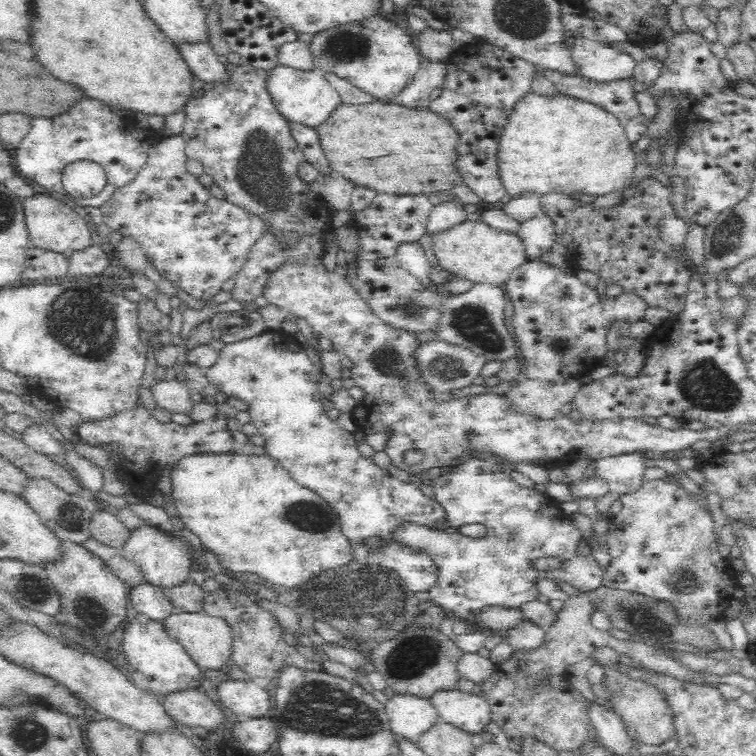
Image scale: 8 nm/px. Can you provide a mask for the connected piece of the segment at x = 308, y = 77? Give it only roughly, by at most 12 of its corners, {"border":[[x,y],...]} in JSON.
{"border":[[283,64],[268,70],[278,112],[322,126],[342,97],[322,73]]}

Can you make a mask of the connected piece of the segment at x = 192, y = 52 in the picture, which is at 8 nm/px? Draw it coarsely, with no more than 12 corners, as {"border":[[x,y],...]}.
{"border":[[210,42],[175,44],[193,80],[226,82],[230,71]]}

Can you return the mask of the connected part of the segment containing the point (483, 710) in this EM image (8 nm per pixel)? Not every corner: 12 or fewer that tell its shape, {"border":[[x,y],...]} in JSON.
{"border":[[457,688],[430,702],[444,721],[476,734],[491,722],[489,704]]}

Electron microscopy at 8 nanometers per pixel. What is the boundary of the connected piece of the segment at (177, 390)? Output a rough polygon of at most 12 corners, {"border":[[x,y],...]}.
{"border":[[158,380],[150,386],[159,408],[189,414],[193,406],[186,384]]}

